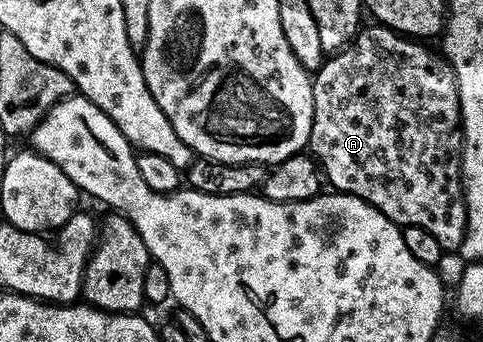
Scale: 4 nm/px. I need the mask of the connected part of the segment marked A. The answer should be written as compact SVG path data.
M384 26L362 27L355 39L340 52L330 55L322 63L313 76L313 121L311 122L311 138L307 148L314 160L317 161L324 179L333 183L332 187L338 192L346 192L348 196L357 196L363 202L375 206L392 224L404 226L423 226L439 242L442 253L456 253L465 240L465 198L463 181L461 179L461 150L463 133L461 130L461 103L457 89L457 76L449 61L440 51L432 52L424 48L424 43L403 36L399 32Z

